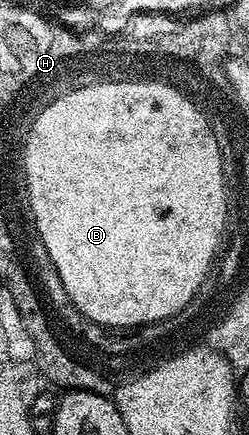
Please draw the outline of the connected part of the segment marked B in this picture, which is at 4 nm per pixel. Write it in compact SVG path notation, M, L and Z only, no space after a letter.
M105 80L93 82L92 90L85 89L69 95L69 98L57 102L56 106L49 107L40 122L33 122L29 134L24 138L24 160L29 203L38 236L50 253L51 263L58 269L67 296L80 314L90 323L101 327L129 328L132 322L149 321L170 314L172 309L184 305L208 266L224 213L217 148L213 138L210 138L209 130L206 130L205 122L189 106L188 101L164 86L109 84Z

